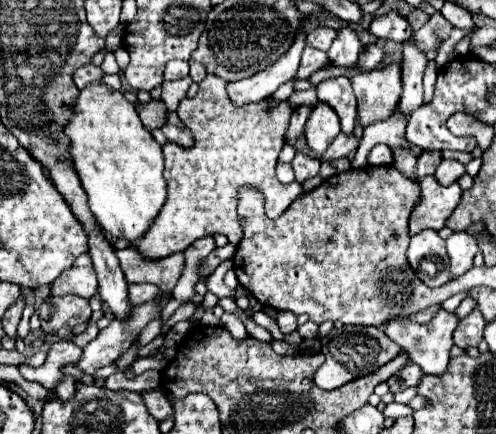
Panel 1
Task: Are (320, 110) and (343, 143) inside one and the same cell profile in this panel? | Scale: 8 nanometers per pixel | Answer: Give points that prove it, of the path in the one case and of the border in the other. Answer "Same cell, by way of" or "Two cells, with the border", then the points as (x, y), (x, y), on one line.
Two cells, with the border (318, 156), (326, 152), (328, 146), (332, 144), (334, 138), (336, 138), (336, 136), (338, 136), (338, 134), (341, 131)

